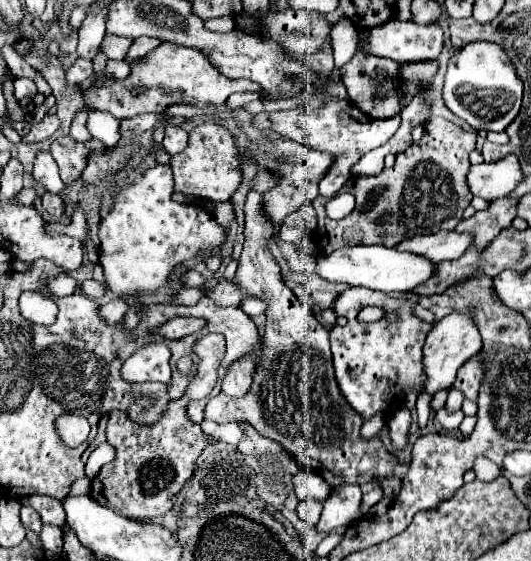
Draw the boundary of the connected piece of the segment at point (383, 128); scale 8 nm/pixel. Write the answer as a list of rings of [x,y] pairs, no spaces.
[[[329,99],[325,107],[321,109],[289,109],[289,111],[275,111],[275,113],[259,113],[255,115],[255,125],[263,129],[273,129],[281,135],[285,135],[291,141],[297,141],[305,147],[313,147],[319,151],[329,151],[335,155],[335,161],[331,169],[325,173],[325,177],[319,181],[319,195],[323,197],[333,197],[339,193],[339,189],[345,185],[345,181],[351,177],[349,171],[351,167],[359,161],[361,155],[367,151],[387,143],[398,130],[401,124],[401,116],[397,114],[389,119],[376,119],[367,117],[359,109],[359,119],[355,119],[349,111],[353,107],[347,101],[337,101]]]

